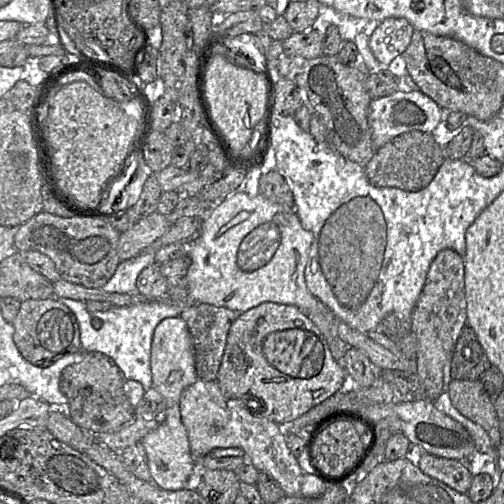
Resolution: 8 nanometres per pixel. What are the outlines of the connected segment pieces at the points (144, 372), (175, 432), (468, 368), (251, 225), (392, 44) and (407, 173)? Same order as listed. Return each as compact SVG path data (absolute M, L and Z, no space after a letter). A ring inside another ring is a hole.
M58 298L58 300L68 307L76 316L80 329L80 340L83 351L100 352L105 354L121 369L126 380L135 380L140 382L145 391L152 388L151 348L155 328L166 318L180 317L185 306L179 306L177 303L171 303L170 300L145 300L145 302L140 302L130 307L116 307L107 311L89 312L86 307L86 302L68 298Z
M179 403L167 404L158 426L143 437L141 443L146 451L152 481L163 490L177 491L186 488L194 468L187 430L182 423Z
M466 324L451 356L451 379L479 380L491 366L475 331Z
M245 192L233 193L214 206L203 219L200 235L187 246L189 303L210 304L239 313L265 302L297 306L321 331L334 359L342 363L350 346L339 337L338 325L341 320L310 293L305 282L305 269L313 239L313 233L302 227L294 207L278 204L261 195L251 197Z
M390 17L379 22L369 36L369 46L381 66L388 66L407 49L415 31L404 18Z
M411 131L393 138L377 149L364 171L369 182L376 187L395 187L415 192L432 181L444 161L444 150L432 133Z

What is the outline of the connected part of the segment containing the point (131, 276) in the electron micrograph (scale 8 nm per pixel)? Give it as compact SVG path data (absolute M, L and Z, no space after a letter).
M141 253L140 255L120 262L116 272L103 291L107 293L138 293L136 281L139 274L148 266L155 264L155 253Z

